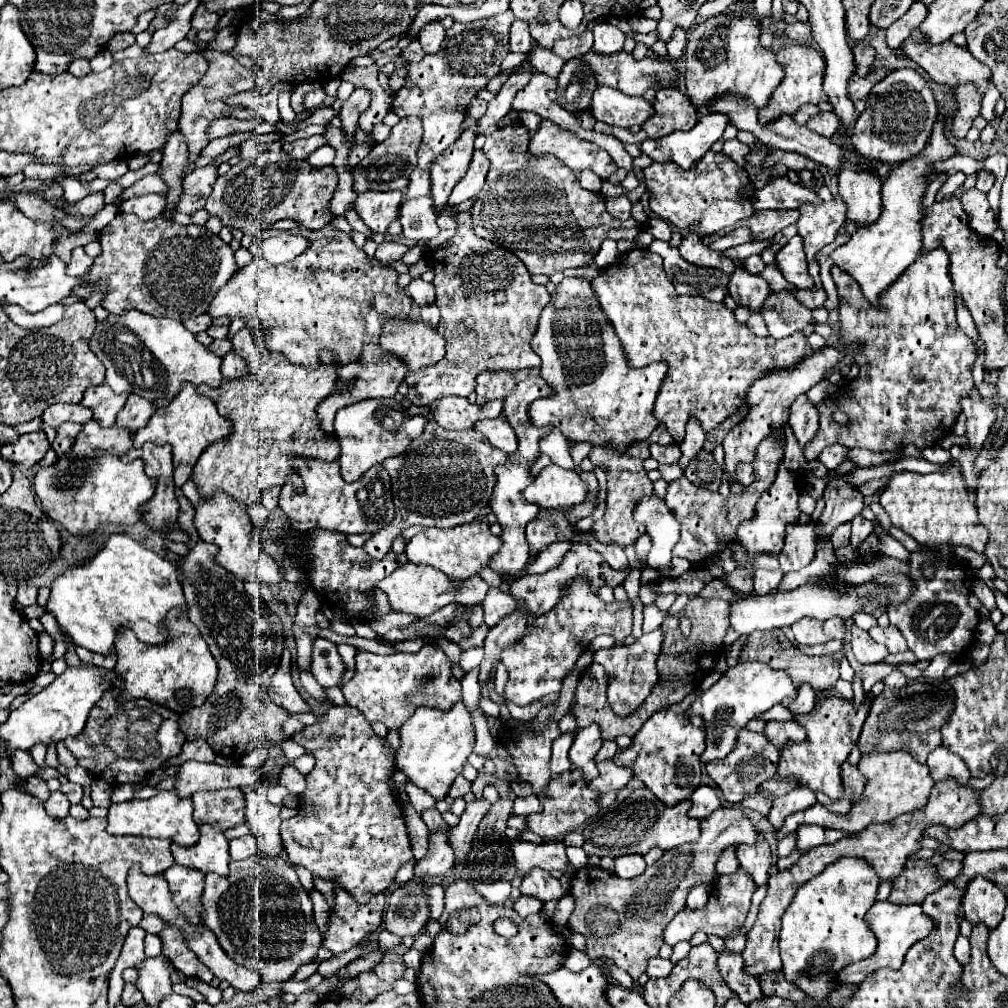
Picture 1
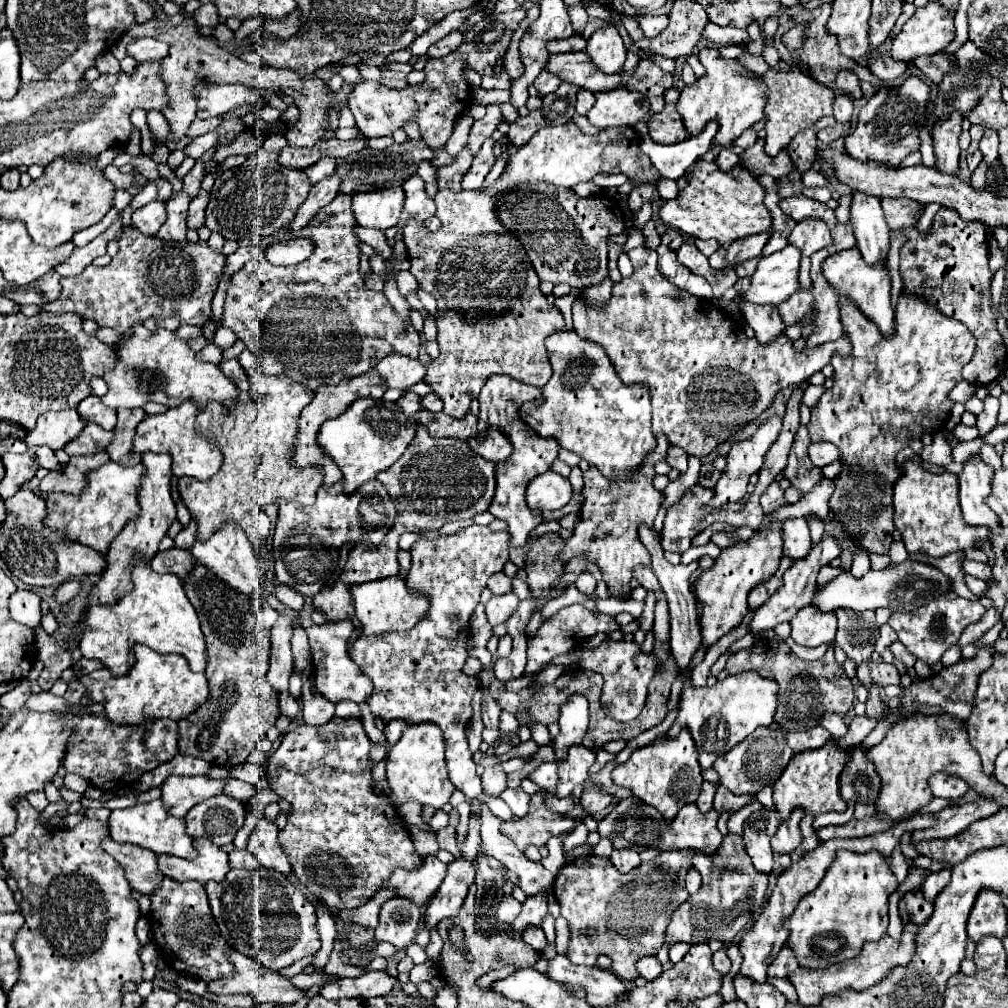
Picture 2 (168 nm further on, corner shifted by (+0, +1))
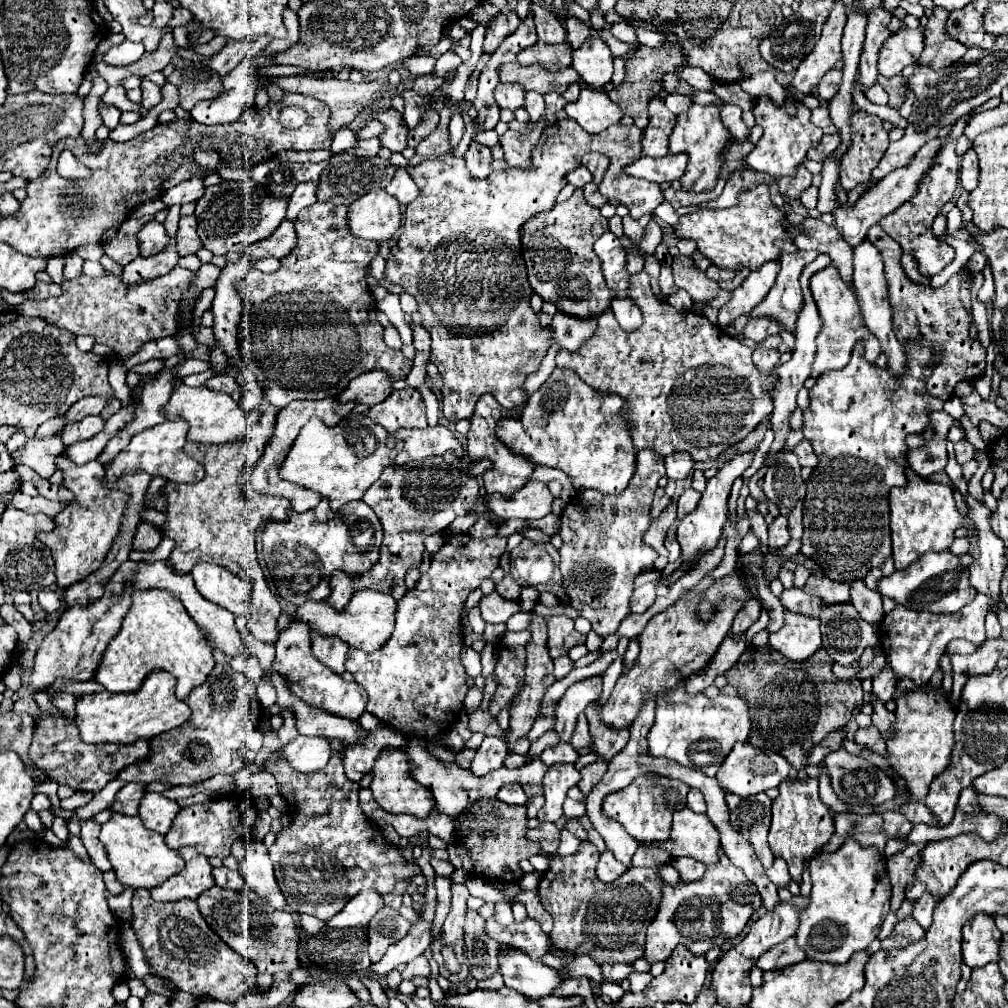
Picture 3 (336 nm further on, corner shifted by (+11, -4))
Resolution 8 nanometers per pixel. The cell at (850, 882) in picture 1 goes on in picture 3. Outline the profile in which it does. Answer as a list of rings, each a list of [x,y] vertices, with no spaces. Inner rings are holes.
[[[846,839],[840,849],[834,853],[814,855],[810,859],[810,877],[812,877],[812,895],[810,905],[800,915],[800,927],[796,931],[798,945],[806,951],[808,959],[824,963],[846,963],[856,951],[866,949],[880,933],[880,927],[890,911],[892,885],[882,863],[882,855],[876,847],[862,847],[856,839]]]

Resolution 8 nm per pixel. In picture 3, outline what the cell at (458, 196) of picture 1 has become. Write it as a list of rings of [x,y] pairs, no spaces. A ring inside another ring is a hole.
[[[470,143],[466,155],[464,155],[464,161],[466,161],[466,167],[470,169],[472,177],[476,179],[486,179],[492,169],[490,169],[490,163],[492,163],[492,153],[488,147],[480,145],[480,143]]]

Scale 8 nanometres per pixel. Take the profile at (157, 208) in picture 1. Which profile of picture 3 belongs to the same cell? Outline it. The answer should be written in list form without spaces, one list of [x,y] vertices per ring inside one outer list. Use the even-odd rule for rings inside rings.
[[[150,221],[138,231],[138,243],[140,243],[142,257],[150,257],[150,255],[164,251],[168,241],[170,241],[170,237],[168,237],[164,225],[158,221]]]

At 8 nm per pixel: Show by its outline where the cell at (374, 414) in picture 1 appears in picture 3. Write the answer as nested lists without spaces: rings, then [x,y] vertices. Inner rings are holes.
[[[312,419],[308,425],[304,425],[280,467],[280,477],[284,481],[320,493],[330,501],[332,511],[338,511],[344,503],[362,499],[364,491],[382,475],[384,467],[390,465],[386,439],[340,439],[342,433],[342,425],[324,427],[324,423]]]

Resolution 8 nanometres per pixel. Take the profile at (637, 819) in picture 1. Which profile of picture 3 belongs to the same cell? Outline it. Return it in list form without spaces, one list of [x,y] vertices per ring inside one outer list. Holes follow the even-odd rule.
[[[690,809],[674,813],[672,839],[662,845],[672,857],[692,857],[702,863],[716,863],[720,839],[718,831],[706,815],[698,815]]]

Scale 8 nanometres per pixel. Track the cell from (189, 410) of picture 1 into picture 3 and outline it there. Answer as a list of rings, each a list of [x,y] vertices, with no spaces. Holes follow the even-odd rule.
[[[166,419],[160,425],[140,431],[138,435],[132,437],[128,447],[122,449],[116,455],[116,459],[106,467],[104,479],[118,481],[122,475],[138,473],[138,471],[146,471],[148,475],[160,475],[174,483],[196,483],[196,481],[204,479],[204,467],[200,467],[200,463],[194,463],[194,459],[188,459],[188,455],[184,455],[184,451],[182,451],[184,443],[186,443],[186,431],[188,431],[188,427],[184,425],[182,419],[178,419],[178,421]]]

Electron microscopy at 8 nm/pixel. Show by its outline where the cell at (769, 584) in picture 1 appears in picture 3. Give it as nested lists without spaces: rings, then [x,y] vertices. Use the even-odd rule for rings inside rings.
[[[750,599],[746,603],[746,607],[742,611],[738,611],[734,625],[730,629],[730,635],[732,637],[744,637],[748,627],[754,625],[758,621],[758,617],[760,617],[760,603],[758,603],[758,599]]]

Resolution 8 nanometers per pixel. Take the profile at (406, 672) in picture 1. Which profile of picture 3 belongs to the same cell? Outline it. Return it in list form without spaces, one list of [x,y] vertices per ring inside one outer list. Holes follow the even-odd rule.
[[[450,537],[448,543],[432,555],[430,569],[422,575],[416,589],[408,591],[404,599],[398,601],[396,629],[388,643],[374,653],[348,651],[346,671],[354,675],[356,683],[362,685],[370,697],[366,711],[410,737],[440,737],[452,727],[450,723],[456,721],[468,693],[464,683],[466,671],[460,663],[464,641],[460,607],[468,593],[478,589],[480,583],[492,575],[504,551],[504,537]]]

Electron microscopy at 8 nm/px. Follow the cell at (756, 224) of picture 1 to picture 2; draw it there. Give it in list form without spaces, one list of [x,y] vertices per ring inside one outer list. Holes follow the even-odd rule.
[[[765,230],[765,232],[761,232],[761,234],[753,234],[753,236],[739,238],[739,240],[731,242],[731,244],[727,246],[727,260],[729,260],[731,264],[737,264],[737,262],[755,258],[755,256],[761,256],[761,248],[763,248],[765,242],[769,240],[769,236],[771,236],[771,230]]]

